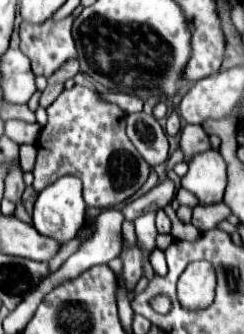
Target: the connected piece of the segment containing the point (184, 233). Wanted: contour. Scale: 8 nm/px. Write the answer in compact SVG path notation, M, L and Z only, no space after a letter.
M166 205L164 211L166 211L166 215L168 215L170 221L172 221L172 237L174 237L174 239L188 239L188 241L194 241L194 239L200 237L200 231L198 231L192 223L182 223L182 221L178 219L176 211L172 209L172 205Z

